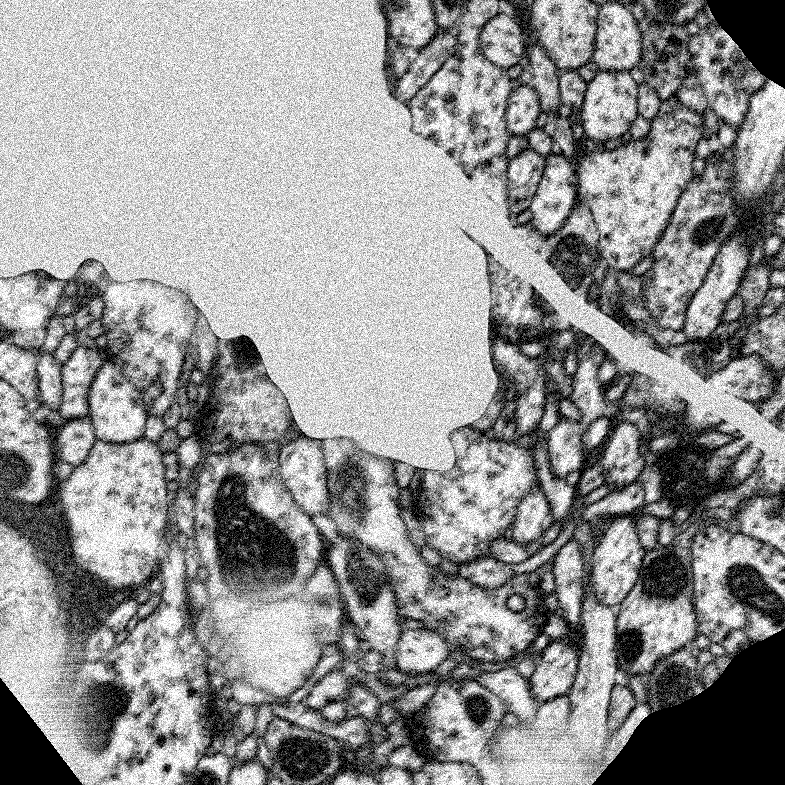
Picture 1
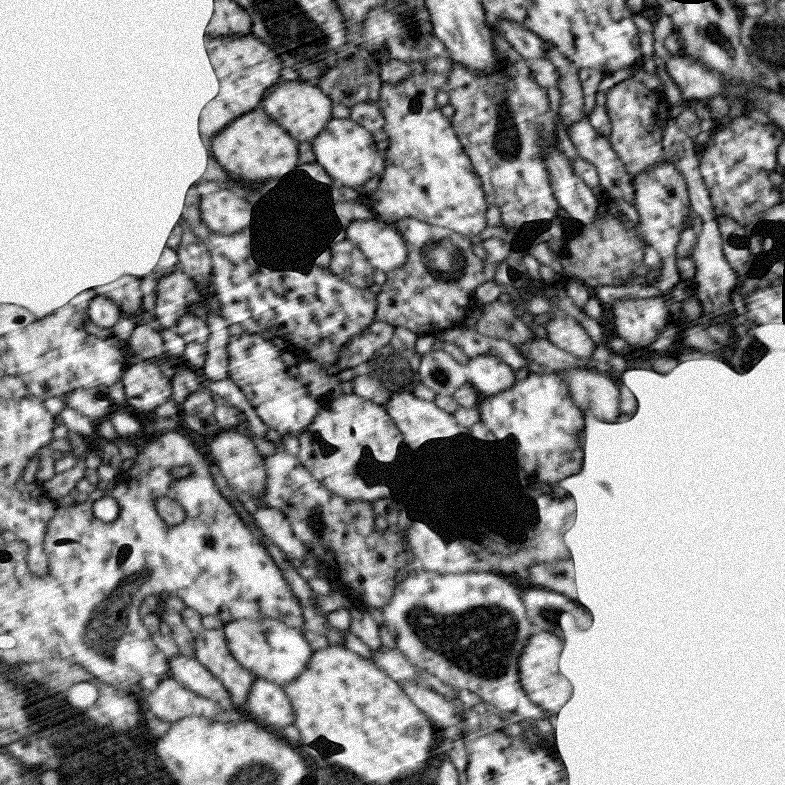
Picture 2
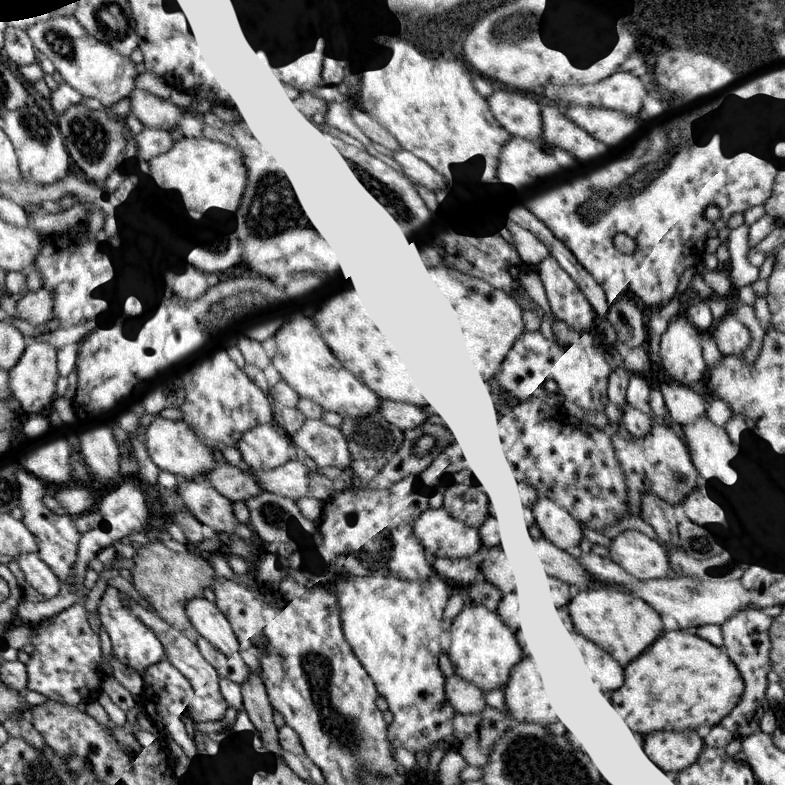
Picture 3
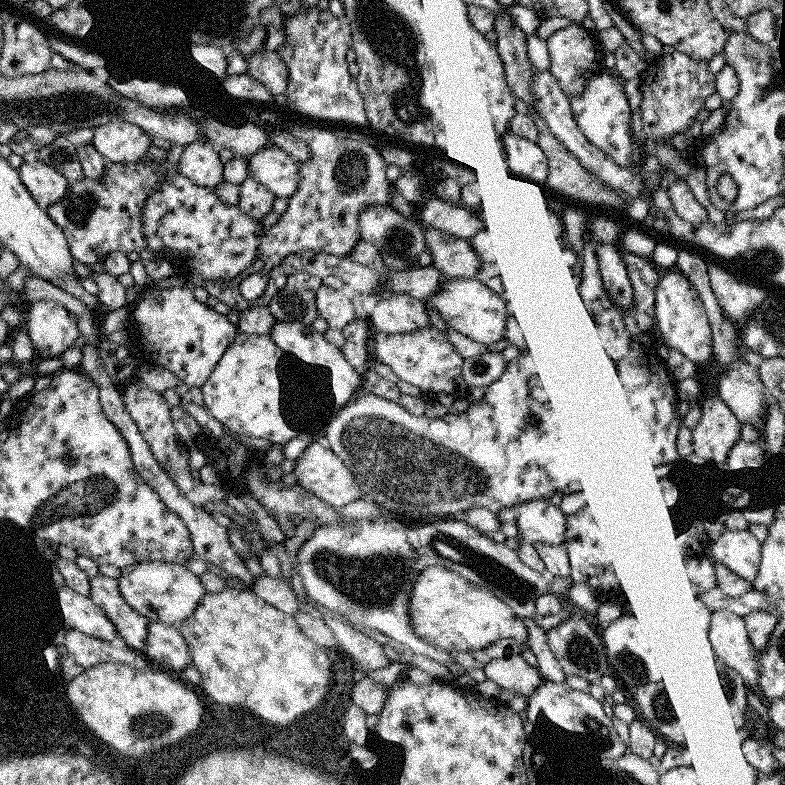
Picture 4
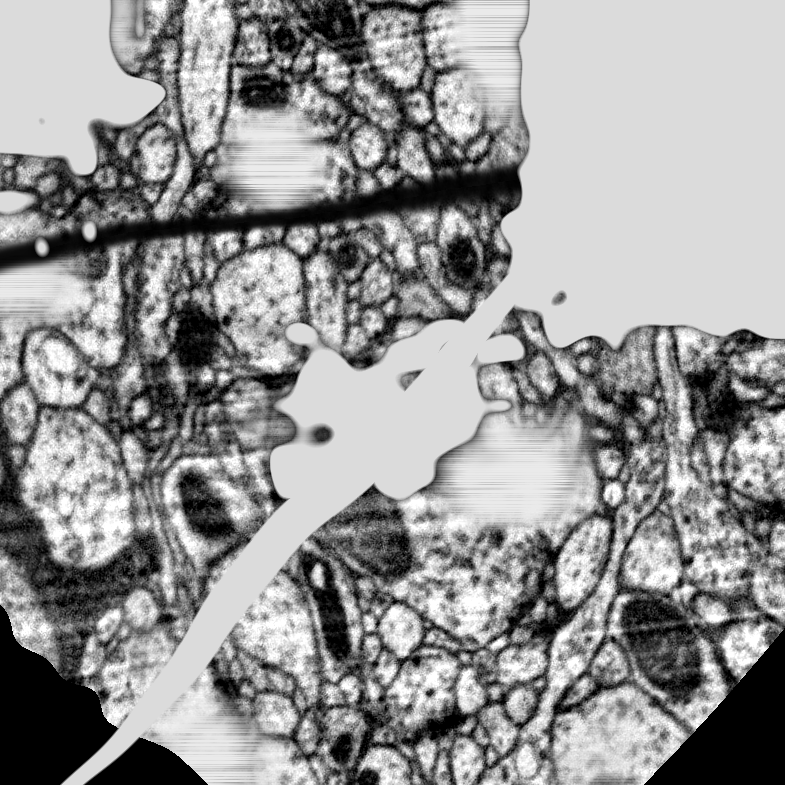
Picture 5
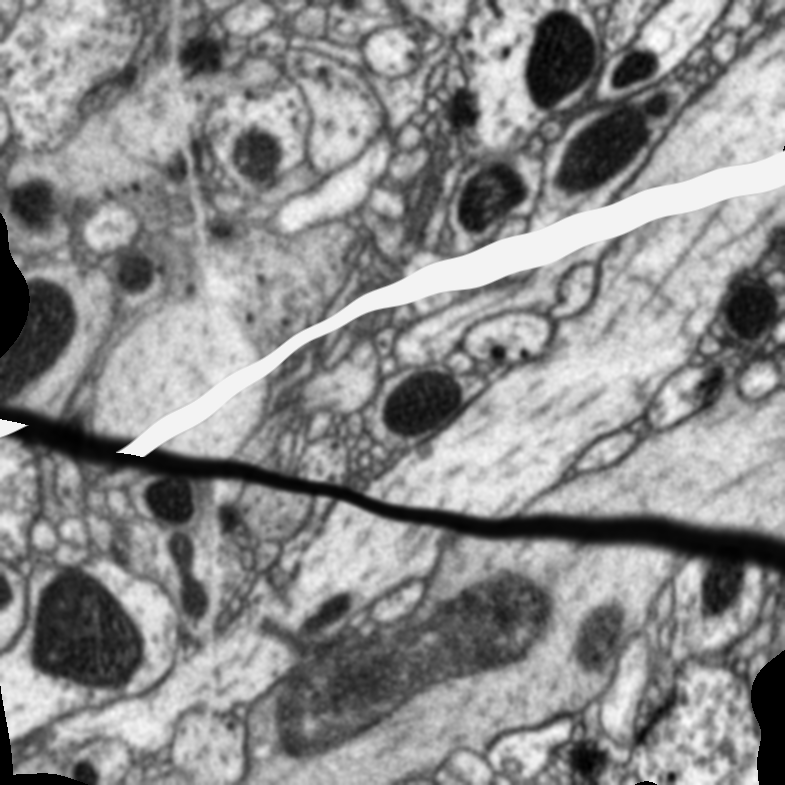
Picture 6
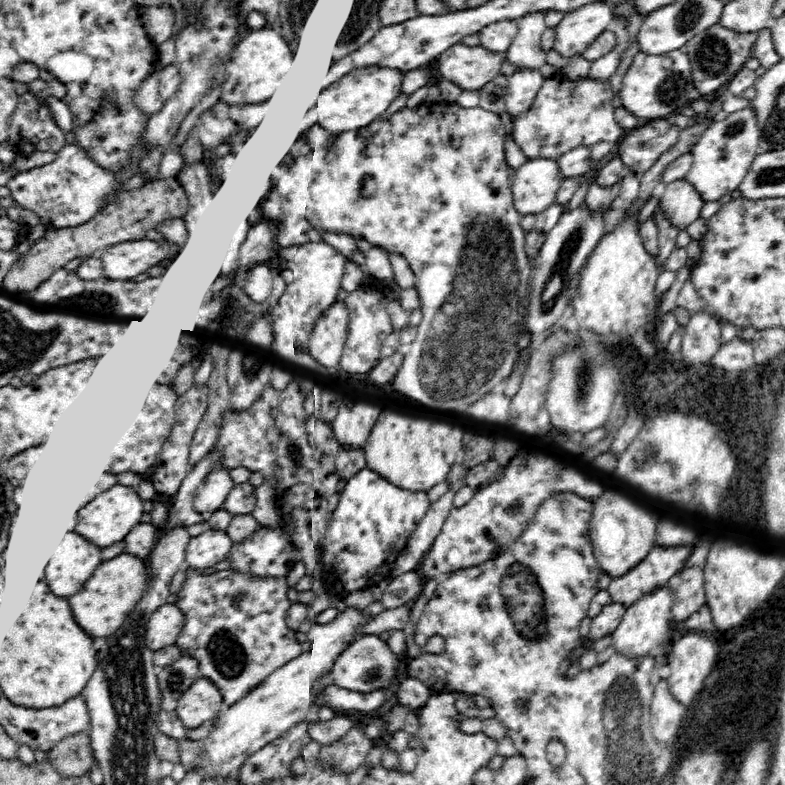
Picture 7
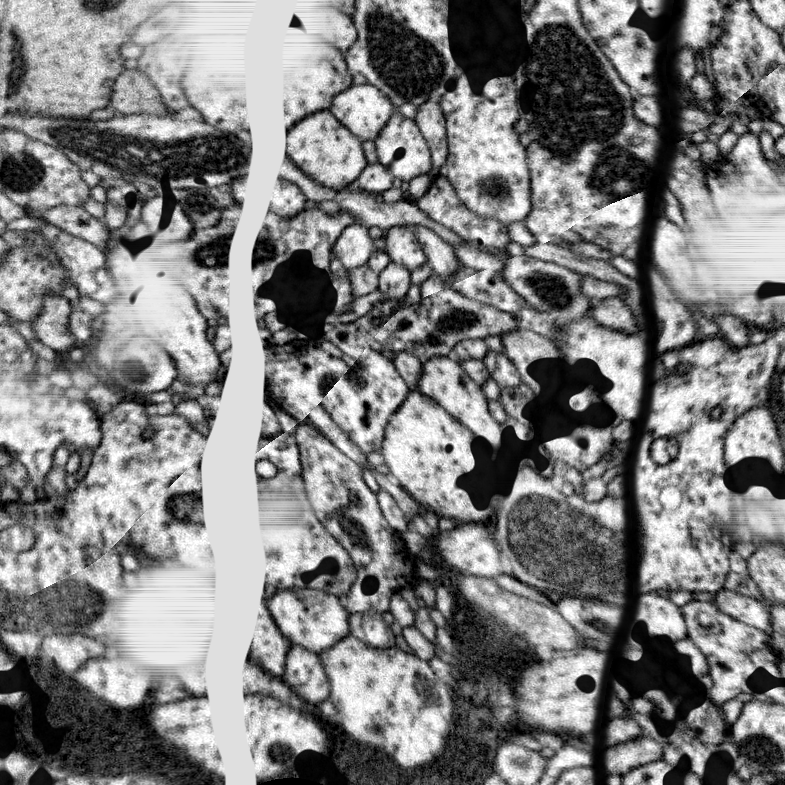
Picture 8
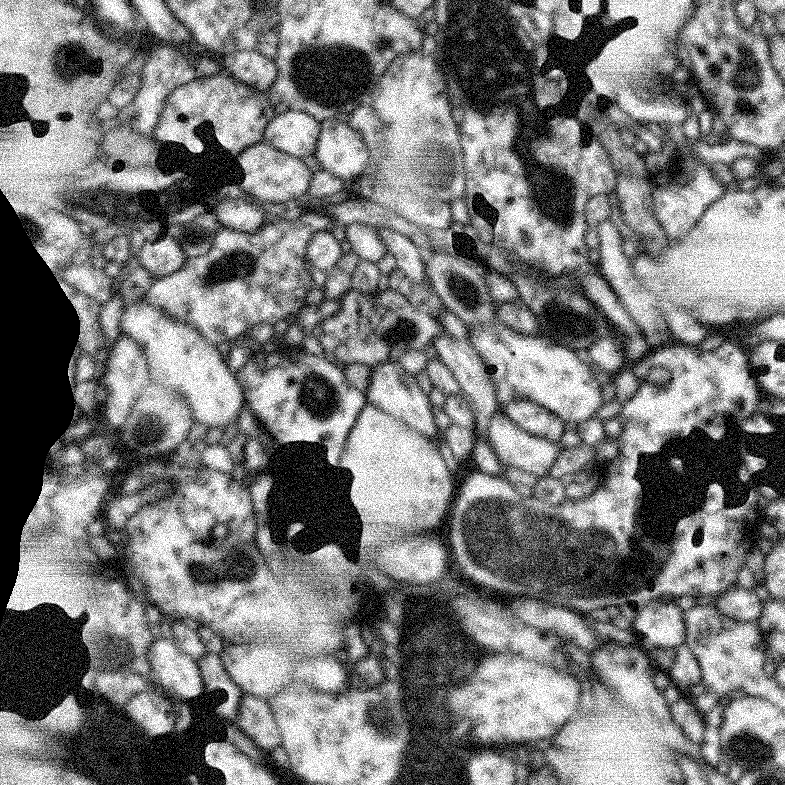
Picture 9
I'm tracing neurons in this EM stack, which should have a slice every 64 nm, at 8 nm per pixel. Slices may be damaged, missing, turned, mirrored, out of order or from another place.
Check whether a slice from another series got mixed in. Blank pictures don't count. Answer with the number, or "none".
6

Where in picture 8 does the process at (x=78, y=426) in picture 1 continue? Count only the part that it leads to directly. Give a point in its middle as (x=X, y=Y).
(x=306, y=673)

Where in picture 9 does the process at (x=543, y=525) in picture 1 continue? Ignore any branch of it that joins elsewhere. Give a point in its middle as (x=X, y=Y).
(x=539, y=370)

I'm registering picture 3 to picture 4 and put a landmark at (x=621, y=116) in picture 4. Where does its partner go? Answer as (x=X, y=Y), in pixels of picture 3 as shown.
(x=117, y=649)

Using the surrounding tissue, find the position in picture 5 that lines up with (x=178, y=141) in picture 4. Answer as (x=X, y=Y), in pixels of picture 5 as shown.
(x=368, y=111)

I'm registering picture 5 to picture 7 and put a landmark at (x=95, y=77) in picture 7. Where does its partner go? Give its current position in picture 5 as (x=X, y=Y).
(x=756, y=428)

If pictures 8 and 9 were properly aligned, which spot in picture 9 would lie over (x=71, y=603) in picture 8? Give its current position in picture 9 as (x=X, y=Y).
(x=112, y=648)

